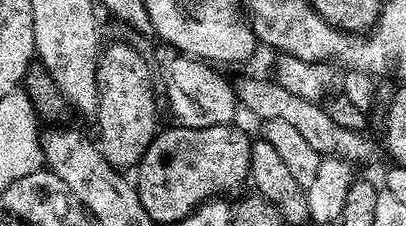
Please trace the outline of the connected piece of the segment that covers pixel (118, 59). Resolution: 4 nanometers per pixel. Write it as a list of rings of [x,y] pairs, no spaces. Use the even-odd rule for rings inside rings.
[[[112,42],[103,47],[100,59],[96,62],[96,87],[98,88],[98,108],[94,115],[96,126],[100,129],[98,145],[100,155],[104,157],[113,168],[124,172],[129,168],[140,165],[142,156],[149,144],[156,139],[158,125],[156,126],[156,90],[152,87],[152,70],[148,62],[128,42]]]

